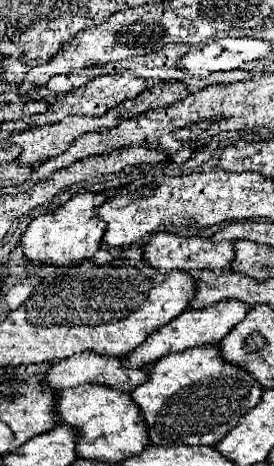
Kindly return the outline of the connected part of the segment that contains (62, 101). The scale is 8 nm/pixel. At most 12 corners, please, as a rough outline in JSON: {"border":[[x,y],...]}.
{"border":[[130,71],[106,73],[60,95],[48,115],[16,129],[66,115],[102,115],[134,99],[148,81]]}

